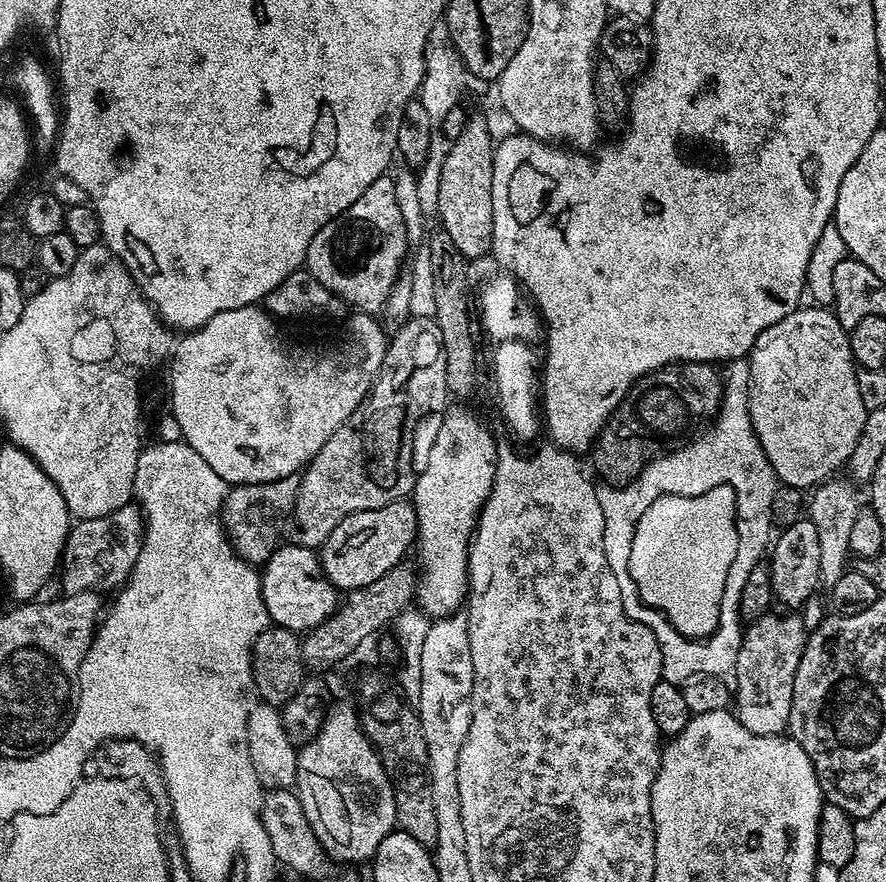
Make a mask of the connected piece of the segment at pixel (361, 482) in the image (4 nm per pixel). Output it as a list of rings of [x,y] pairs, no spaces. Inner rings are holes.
[[[416,317],[404,321],[395,329],[388,342],[388,349],[380,367],[380,373],[372,384],[364,401],[326,438],[326,446],[318,450],[318,454],[300,476],[300,489],[296,499],[294,527],[290,532],[291,543],[300,544],[304,548],[319,549],[321,544],[330,538],[330,530],[338,526],[350,514],[358,514],[366,510],[378,510],[395,500],[411,497],[412,488],[418,475],[417,465],[412,465],[412,447],[416,444],[416,423],[427,412],[436,412],[447,400],[450,400],[448,383],[446,382],[446,354],[442,342],[442,330],[438,330],[433,317]]]

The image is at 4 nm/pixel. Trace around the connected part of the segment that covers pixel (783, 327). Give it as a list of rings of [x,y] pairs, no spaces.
[[[802,306],[782,318],[781,322],[776,322],[773,326],[767,327],[755,340],[752,351],[748,355],[748,412],[751,414],[751,422],[755,428],[763,452],[767,456],[772,468],[775,470],[777,479],[787,487],[806,490],[820,483],[828,477],[835,475],[838,468],[843,469],[849,460],[850,454],[854,452],[858,438],[861,437],[862,429],[868,417],[868,409],[862,402],[862,396],[858,391],[857,364],[850,350],[847,329],[838,322],[835,313],[828,308],[821,306]]]

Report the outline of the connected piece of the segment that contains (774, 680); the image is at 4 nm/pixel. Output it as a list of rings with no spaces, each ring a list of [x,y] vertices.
[[[796,614],[784,615],[788,616],[763,616],[743,629],[734,669],[736,716],[746,730],[763,736],[778,736],[787,729],[794,694],[794,674],[798,674],[798,662],[806,639],[806,627]]]

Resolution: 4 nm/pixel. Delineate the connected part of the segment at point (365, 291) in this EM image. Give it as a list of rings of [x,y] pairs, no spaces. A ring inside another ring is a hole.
[[[385,174],[366,186],[354,206],[338,214],[338,218],[328,220],[314,234],[308,247],[306,271],[345,305],[353,304],[351,307],[357,312],[376,314],[390,298],[409,252],[406,225],[394,196],[394,182],[391,175]]]

